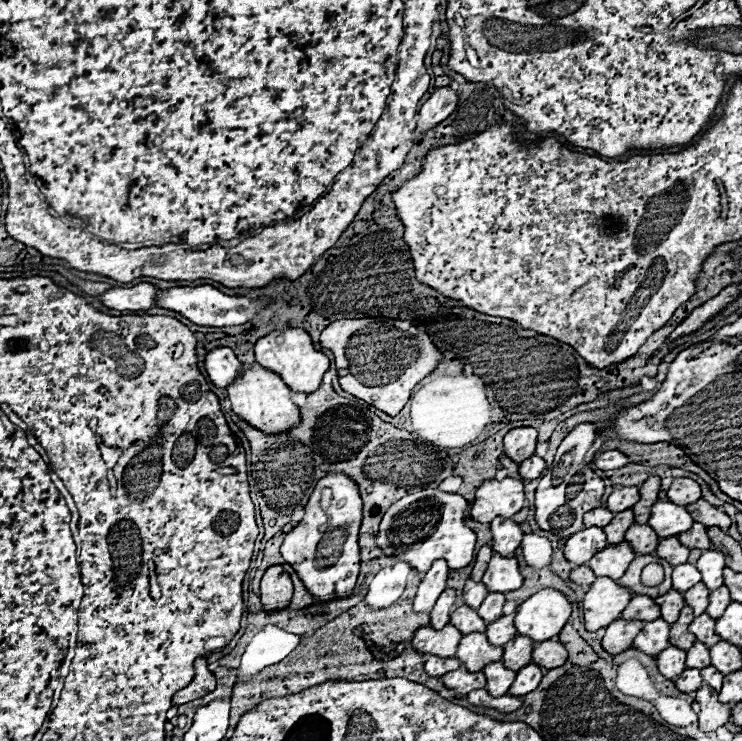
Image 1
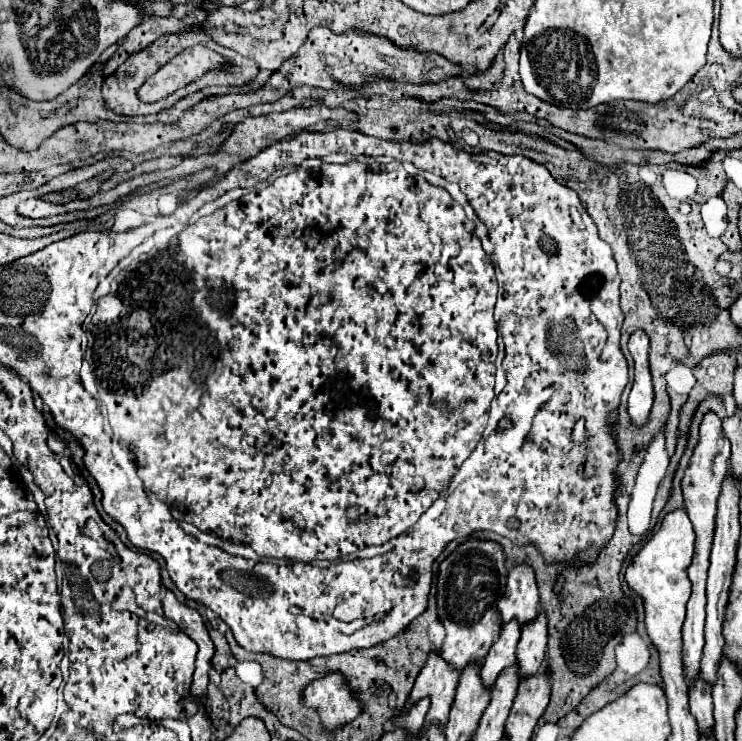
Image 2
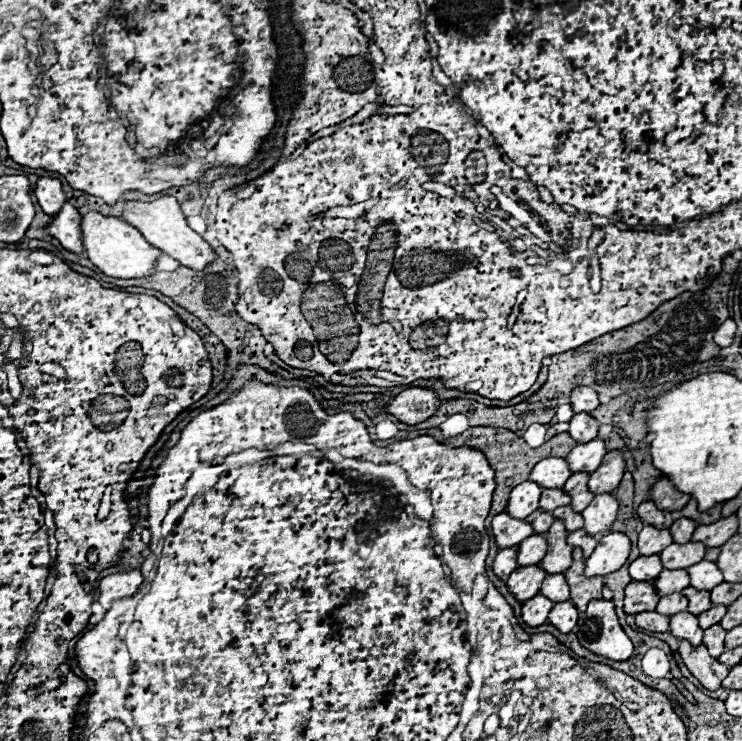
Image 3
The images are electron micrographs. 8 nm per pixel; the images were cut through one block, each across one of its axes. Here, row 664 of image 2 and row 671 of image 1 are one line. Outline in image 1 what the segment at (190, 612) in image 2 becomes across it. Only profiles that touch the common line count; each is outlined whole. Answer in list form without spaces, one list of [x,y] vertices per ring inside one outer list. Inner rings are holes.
[[[196,658],[194,666],[196,666],[196,676],[194,676],[194,680],[192,680],[184,690],[180,690],[180,692],[174,694],[172,704],[180,706],[180,704],[186,704],[186,702],[192,702],[192,700],[202,698],[204,694],[208,694],[208,692],[212,692],[212,690],[216,688],[216,678],[214,678],[214,674],[208,670],[206,658]]]

